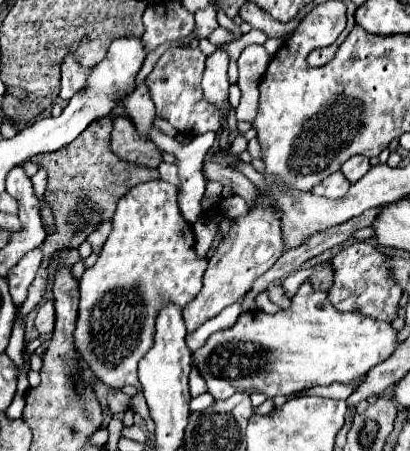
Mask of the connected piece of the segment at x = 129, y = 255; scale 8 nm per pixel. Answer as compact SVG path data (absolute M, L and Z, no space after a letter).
M157 179L133 187L133 191L121 197L111 219L113 229L103 245L103 251L99 253L97 263L83 273L83 279L79 283L81 303L75 329L75 347L77 353L93 369L97 379L101 379L111 389L133 385L141 391L141 383L137 379L137 363L153 345L157 311L167 301L183 301L185 309L185 305L189 305L203 287L207 261L199 259L195 253L193 227L183 219L179 211L177 193L179 189L175 185Z

